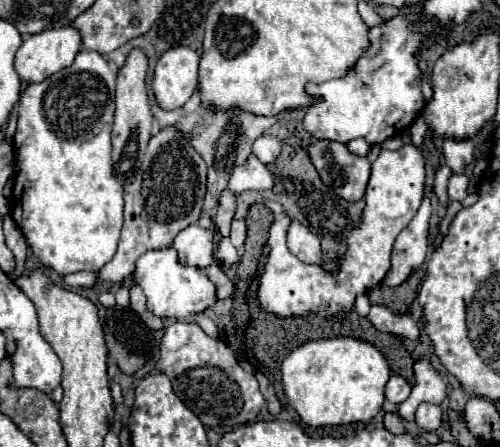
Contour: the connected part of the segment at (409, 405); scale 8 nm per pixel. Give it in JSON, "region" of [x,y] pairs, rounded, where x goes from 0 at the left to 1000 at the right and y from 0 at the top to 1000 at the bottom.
{"region":[[[838,799],[826,812],[826,834],[830,834],[830,861],[822,870],[822,884],[798,906],[798,928],[810,942],[830,942],[826,928],[838,902],[854,897],[854,902],[882,906],[882,897],[894,888],[894,861],[866,826],[858,799]]]}

